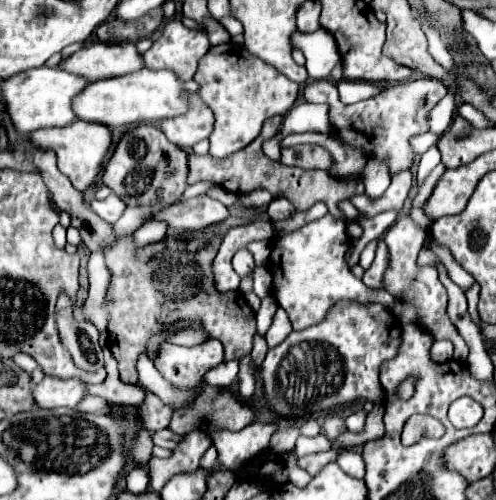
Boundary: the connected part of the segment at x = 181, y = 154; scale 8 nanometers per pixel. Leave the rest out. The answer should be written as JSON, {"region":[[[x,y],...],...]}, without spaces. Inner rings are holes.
{"region":[[[138,125],[130,129],[118,143],[112,159],[108,161],[102,183],[116,195],[126,199],[126,205],[152,205],[158,201],[178,201],[186,189],[188,155],[178,145],[170,143],[158,127]]]}

